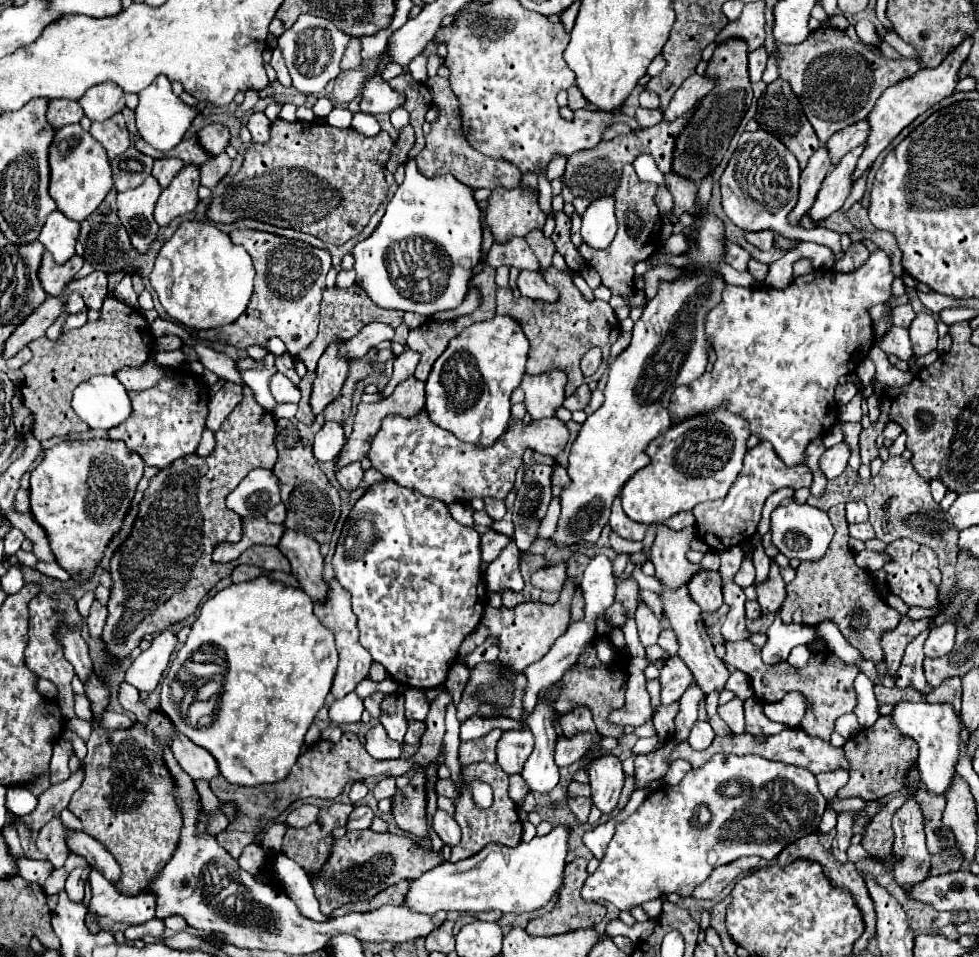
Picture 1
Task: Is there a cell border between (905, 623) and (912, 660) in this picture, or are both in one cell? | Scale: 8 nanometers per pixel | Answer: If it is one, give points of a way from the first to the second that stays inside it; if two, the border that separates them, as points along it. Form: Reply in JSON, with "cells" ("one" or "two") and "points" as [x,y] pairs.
{"cells":"two","points":[[896,674],[896,672],[899,670],[907,645],[915,637],[917,637],[919,633],[922,633],[924,630],[927,630],[929,628]]}

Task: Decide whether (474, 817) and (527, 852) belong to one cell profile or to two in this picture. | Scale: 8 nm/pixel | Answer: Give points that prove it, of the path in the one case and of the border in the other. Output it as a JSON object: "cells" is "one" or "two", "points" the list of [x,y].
{"cells":"two","points":[[449,861],[457,862],[471,858],[492,842],[511,848],[517,847],[522,842]]}

